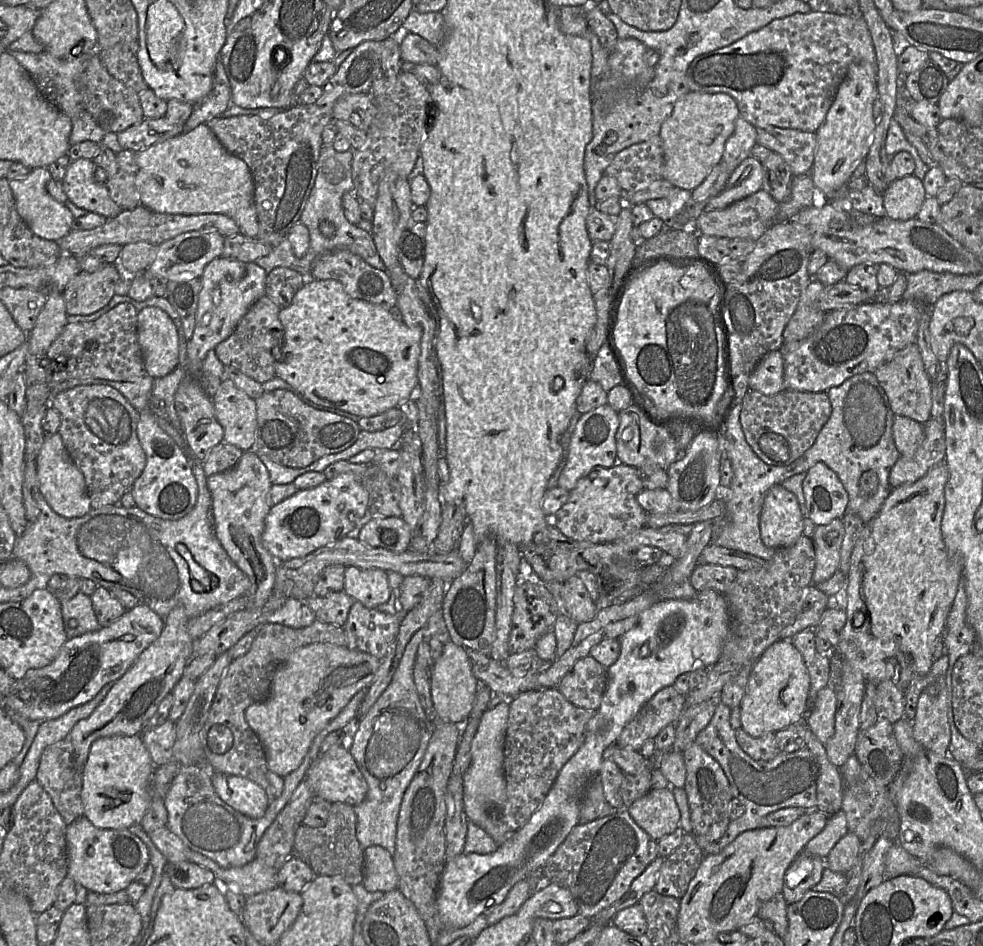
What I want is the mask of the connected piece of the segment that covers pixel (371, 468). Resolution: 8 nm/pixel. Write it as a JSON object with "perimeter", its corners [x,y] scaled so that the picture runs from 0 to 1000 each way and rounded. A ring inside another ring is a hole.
{"perimeter":[[[346,486],[333,493],[330,498],[333,506],[338,506],[345,501],[352,500],[361,504],[373,518],[375,523],[375,542],[381,547],[408,547],[406,536],[407,514],[403,504],[394,502],[386,493],[380,489],[357,489],[353,486]]]}

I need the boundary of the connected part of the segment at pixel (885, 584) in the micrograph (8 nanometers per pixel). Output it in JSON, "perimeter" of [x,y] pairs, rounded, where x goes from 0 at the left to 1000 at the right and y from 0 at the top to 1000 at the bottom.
{"perimeter":[[[959,487],[948,494],[933,508],[906,517],[892,543],[879,554],[879,558],[866,586],[865,603],[861,610],[861,618],[858,626],[854,631],[844,631],[846,638],[856,642],[858,645],[860,644],[861,647],[861,659],[855,668],[850,690],[856,693],[858,699],[865,701],[868,707],[873,707],[881,721],[895,723],[900,719],[906,718],[909,715],[910,704],[917,701],[927,703],[927,707],[933,714],[943,714],[952,698],[949,692],[950,679],[954,674],[958,674],[960,670],[963,651],[978,616],[980,604],[979,594],[975,590],[969,590],[965,587],[957,562],[957,551],[961,537],[960,518],[964,504],[965,497]]]}

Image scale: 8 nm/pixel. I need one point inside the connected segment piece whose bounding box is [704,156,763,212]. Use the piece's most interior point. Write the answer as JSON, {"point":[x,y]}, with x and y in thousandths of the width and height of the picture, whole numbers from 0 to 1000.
{"point":[759,189]}

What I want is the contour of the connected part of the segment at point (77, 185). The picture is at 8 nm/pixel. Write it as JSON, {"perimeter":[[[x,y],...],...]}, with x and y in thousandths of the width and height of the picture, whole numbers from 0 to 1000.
{"perimeter":[[[80,167],[72,170],[62,191],[64,201],[69,211],[78,219],[108,230],[117,229],[128,221],[113,210],[107,195],[99,192],[97,180],[95,168]]]}

